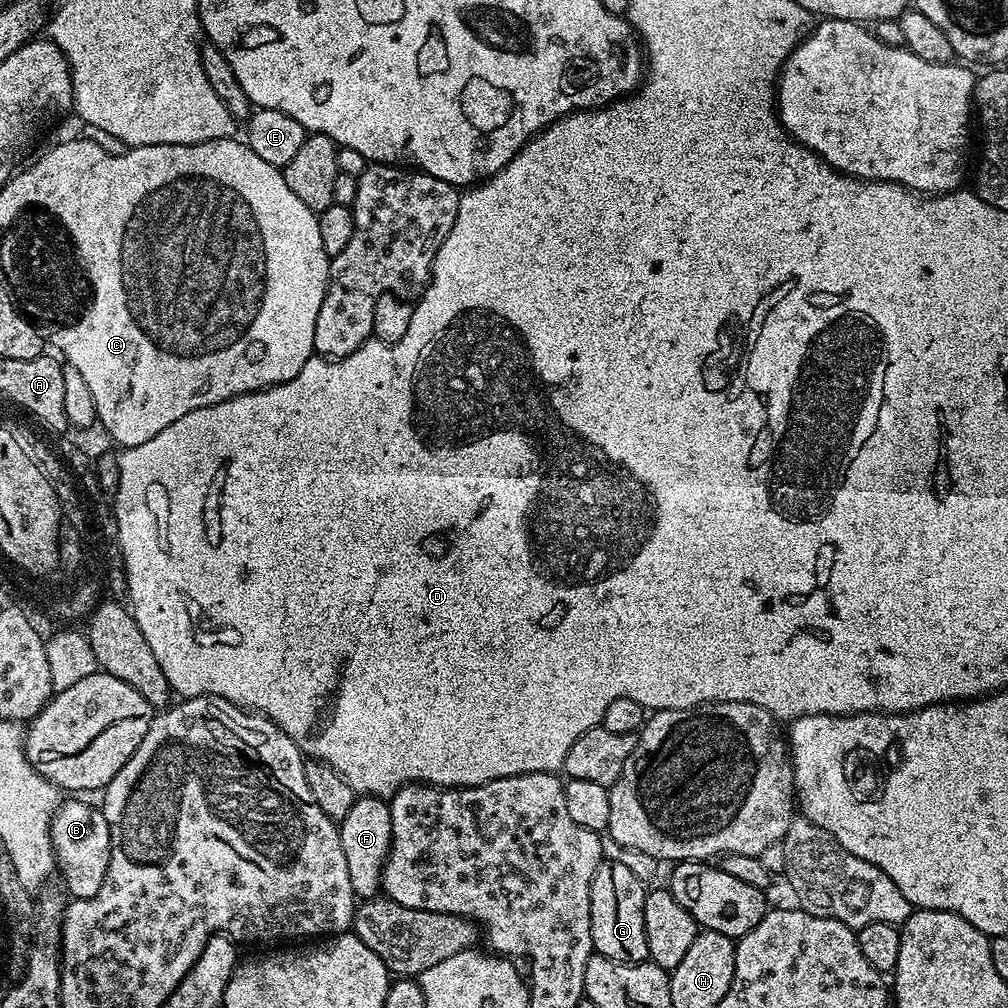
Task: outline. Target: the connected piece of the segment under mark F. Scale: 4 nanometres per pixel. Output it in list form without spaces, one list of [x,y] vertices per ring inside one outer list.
[[[360,796],[350,806],[350,814],[339,821],[342,854],[346,854],[346,870],[350,870],[350,886],[356,891],[357,897],[372,898],[381,891],[384,864],[392,849],[392,809],[387,799],[378,796]]]

